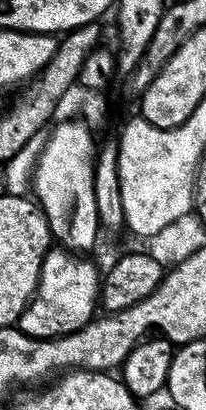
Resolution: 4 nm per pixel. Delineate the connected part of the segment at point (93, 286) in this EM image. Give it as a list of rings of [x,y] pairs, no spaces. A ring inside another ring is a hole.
[[[61,247],[51,248],[42,264],[40,279],[38,280],[38,291],[16,322],[16,328],[20,332],[36,338],[62,337],[68,333],[76,332],[77,329],[83,328],[92,320],[96,313],[94,312],[94,305],[96,309],[100,301],[100,269],[98,273],[97,267],[86,260],[90,259],[83,259],[81,256]]]

